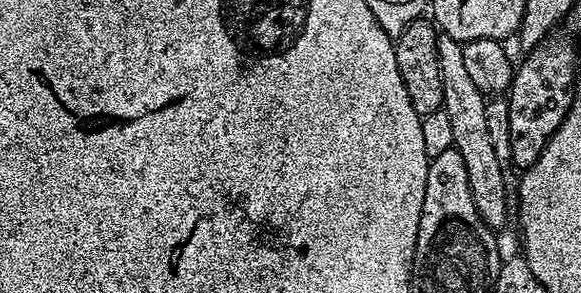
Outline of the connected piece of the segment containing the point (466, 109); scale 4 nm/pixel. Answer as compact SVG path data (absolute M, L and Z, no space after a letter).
M441 33L437 36L437 52L439 53L439 77L443 77L443 109L451 125L453 148L457 155L463 157L463 165L467 165L467 185L471 185L471 201L475 201L475 209L479 209L479 217L489 227L500 229L511 219L511 203L507 201L505 189L505 173L501 169L503 160L495 157L495 149L491 146L491 132L487 129L487 97L471 81L463 62L463 46L450 35Z

